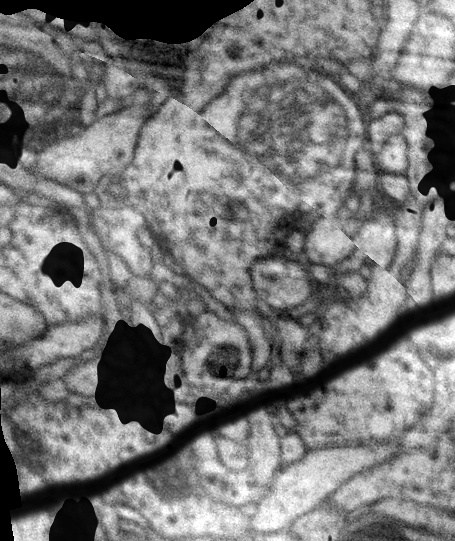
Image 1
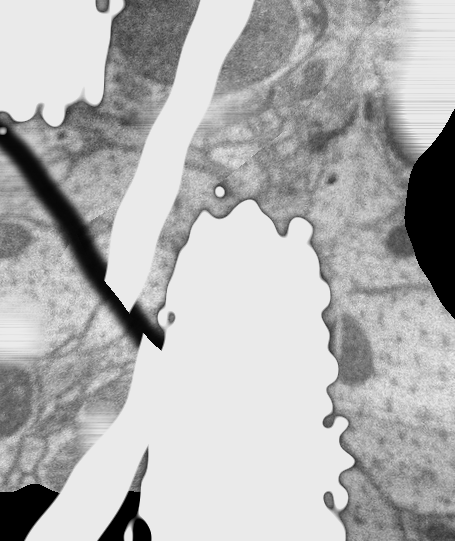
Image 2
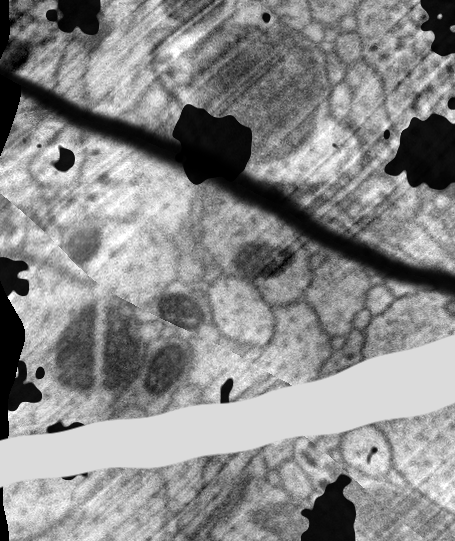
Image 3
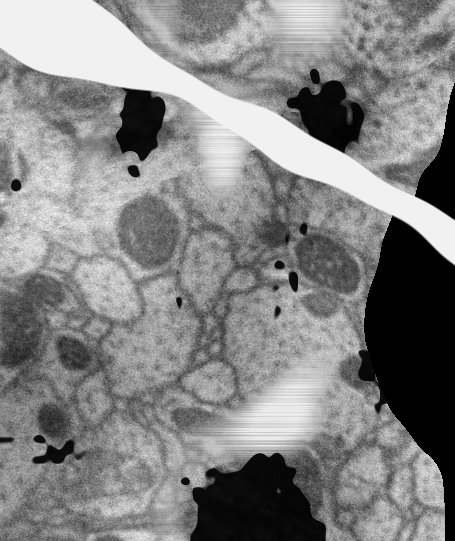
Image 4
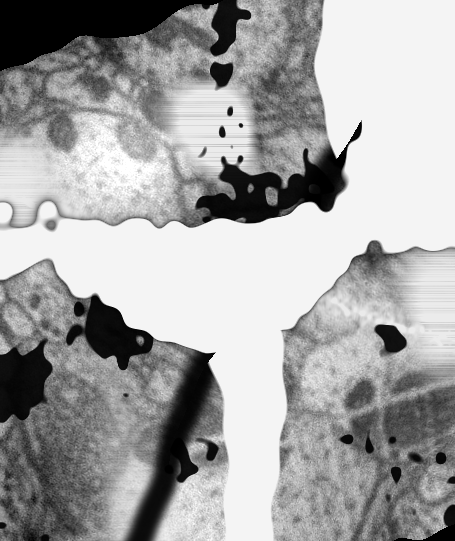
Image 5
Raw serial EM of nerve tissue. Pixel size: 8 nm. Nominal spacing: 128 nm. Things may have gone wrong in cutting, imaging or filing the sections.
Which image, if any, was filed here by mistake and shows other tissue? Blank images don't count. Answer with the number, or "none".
1

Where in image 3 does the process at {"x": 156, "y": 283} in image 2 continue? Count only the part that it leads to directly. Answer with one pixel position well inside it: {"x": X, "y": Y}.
{"x": 337, "y": 289}

